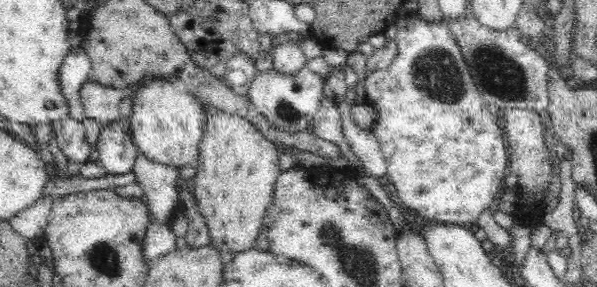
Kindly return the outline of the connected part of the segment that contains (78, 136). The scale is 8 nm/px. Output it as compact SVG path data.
M71 118L60 119L52 123L52 131L56 135L57 146L60 147L67 160L78 165L91 161L92 146L86 140L83 123Z

